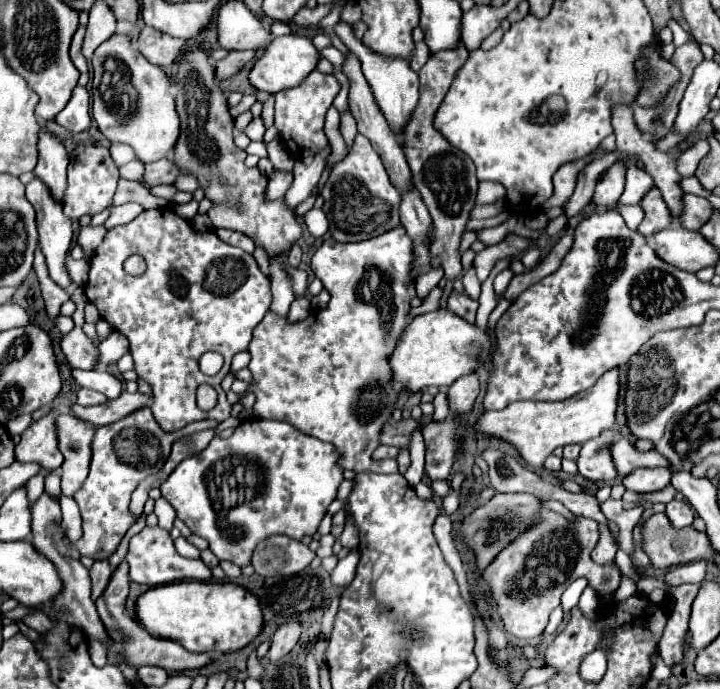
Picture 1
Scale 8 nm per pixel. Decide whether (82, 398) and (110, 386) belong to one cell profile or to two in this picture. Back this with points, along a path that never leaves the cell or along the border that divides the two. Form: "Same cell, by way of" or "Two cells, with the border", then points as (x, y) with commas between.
Two cells, with the border (82, 387), (90, 388), (91, 390), (101, 392), (101, 394), (105, 394), (105, 396), (108, 399)

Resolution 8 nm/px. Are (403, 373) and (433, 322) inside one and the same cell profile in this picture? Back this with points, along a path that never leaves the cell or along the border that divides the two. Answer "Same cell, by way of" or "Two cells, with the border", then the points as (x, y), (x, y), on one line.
Same cell, by way of (439, 341)

